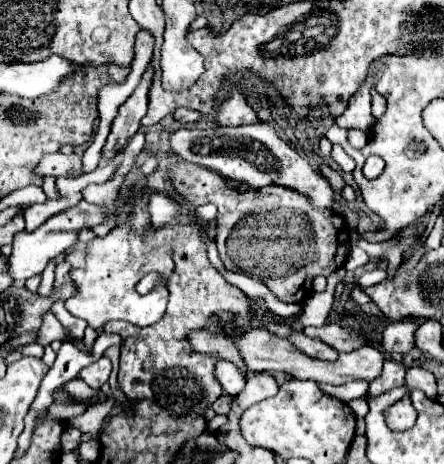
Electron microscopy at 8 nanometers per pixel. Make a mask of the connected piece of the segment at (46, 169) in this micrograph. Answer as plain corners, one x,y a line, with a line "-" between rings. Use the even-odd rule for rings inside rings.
54,152
54,154
44,156
34,172
40,176
54,176
54,178
58,176
76,178
82,174
82,158
78,154

